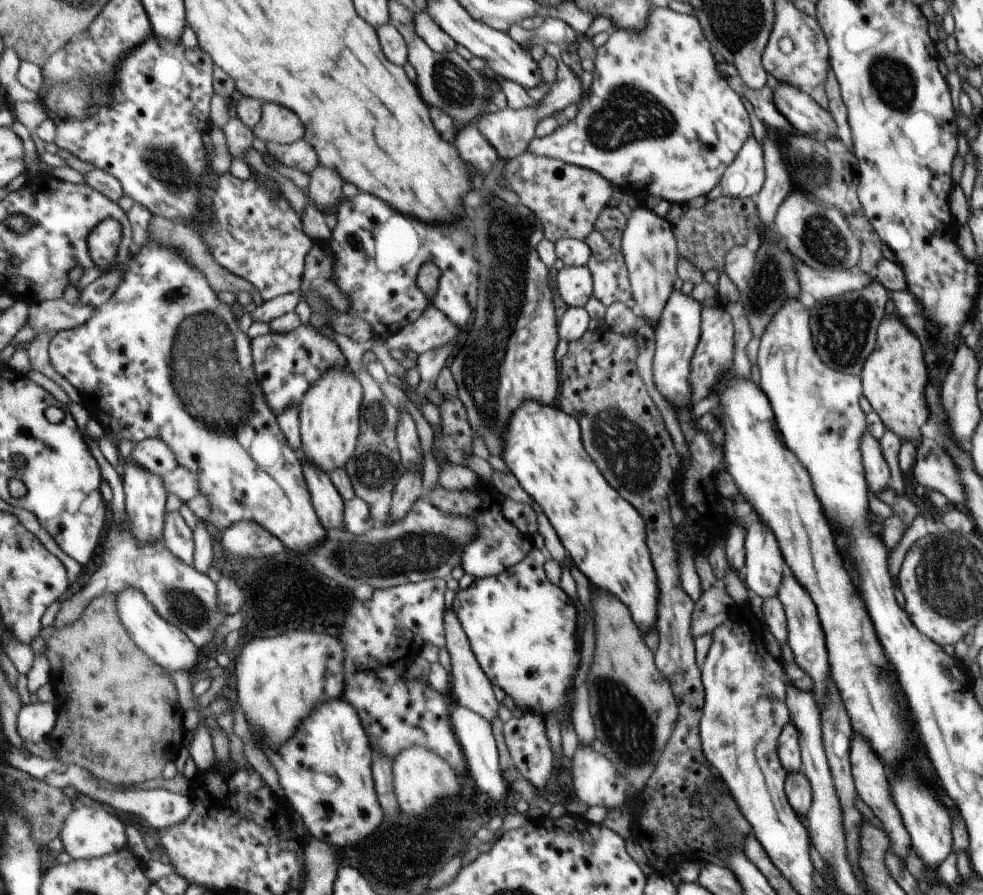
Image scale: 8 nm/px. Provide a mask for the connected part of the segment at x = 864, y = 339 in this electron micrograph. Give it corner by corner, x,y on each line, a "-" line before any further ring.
869,281
856,291
845,291
834,297
825,297
815,301
809,309
809,328
815,352
821,362
829,368
845,374
859,376
865,358
877,348
875,328
885,312
887,292
882,283

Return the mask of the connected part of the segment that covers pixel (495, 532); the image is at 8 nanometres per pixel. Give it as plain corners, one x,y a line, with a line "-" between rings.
480,479
480,484
471,491
448,491
443,487
435,487
428,491
432,505
444,513
455,513
471,518
476,526
476,533
470,543
464,546
461,568
475,579
487,578
502,573
522,560
529,553
529,540
521,536
521,531
505,518
500,506
505,496
499,493
489,481

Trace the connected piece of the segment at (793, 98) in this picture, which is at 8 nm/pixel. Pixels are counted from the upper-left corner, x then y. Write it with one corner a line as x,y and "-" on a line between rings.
787,83
775,84
772,99
796,133
814,136
815,132
822,132
829,138
835,138
836,122
833,115
826,107
819,106
814,98
803,94
798,87

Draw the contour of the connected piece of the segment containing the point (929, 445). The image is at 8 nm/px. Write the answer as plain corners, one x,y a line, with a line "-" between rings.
927,438
916,445
911,475
926,490
943,494
950,507
962,509
965,498
963,487
958,479
956,466
946,450

